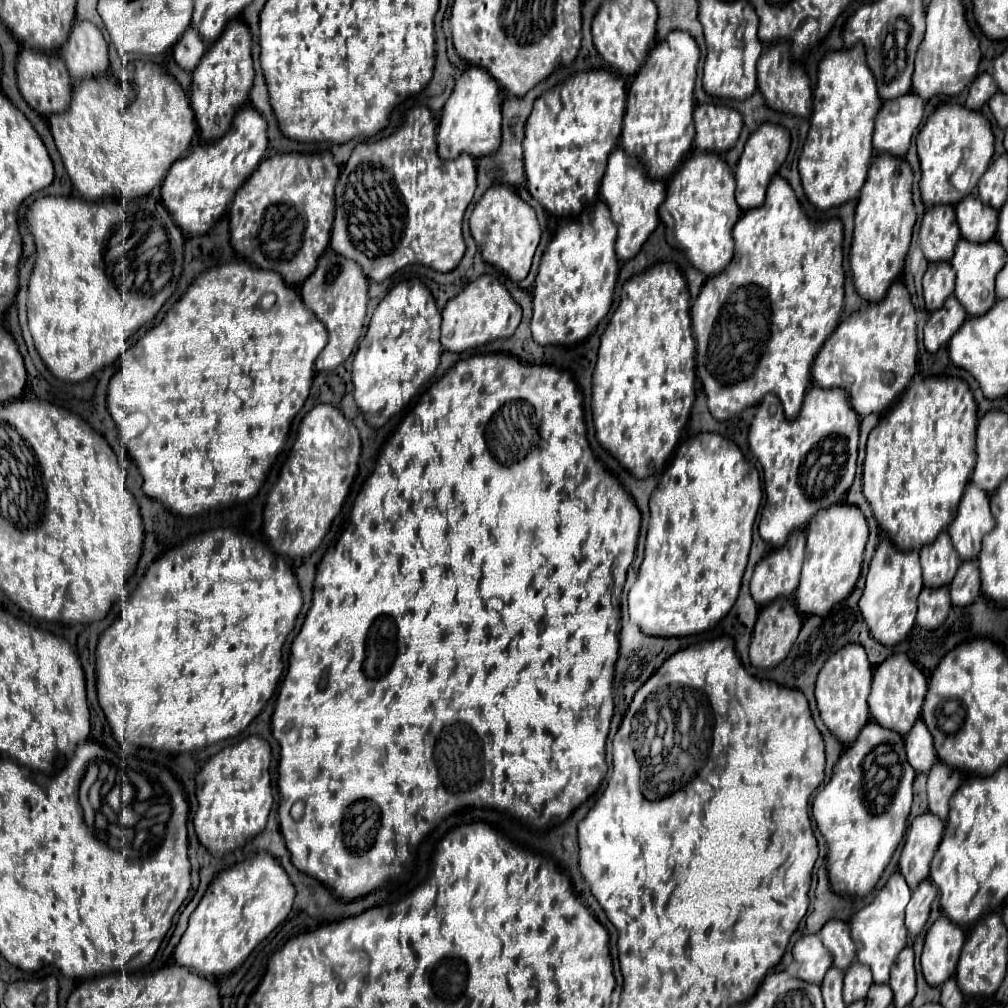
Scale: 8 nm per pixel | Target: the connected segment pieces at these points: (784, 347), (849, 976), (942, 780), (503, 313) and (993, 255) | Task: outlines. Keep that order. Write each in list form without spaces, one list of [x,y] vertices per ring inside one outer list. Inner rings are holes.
[[[777,174],[777,176],[771,180],[771,186],[767,188],[767,200],[765,200],[765,204],[763,204],[763,206],[759,206],[759,208],[755,208],[755,210],[747,210],[747,212],[743,212],[743,214],[741,214],[739,222],[733,226],[733,240],[735,240],[735,256],[733,256],[731,264],[729,264],[729,266],[727,266],[721,274],[717,274],[717,276],[713,276],[713,278],[709,278],[709,280],[705,282],[705,286],[701,288],[699,298],[695,300],[695,304],[693,304],[693,308],[691,308],[691,318],[693,318],[693,336],[695,336],[695,342],[697,342],[697,376],[699,376],[701,384],[703,384],[705,394],[707,394],[709,412],[711,412],[711,414],[713,414],[713,418],[717,418],[717,420],[727,420],[727,418],[731,418],[731,416],[735,416],[735,414],[743,412],[743,410],[745,410],[745,408],[749,408],[749,406],[757,406],[757,404],[763,400],[763,396],[765,396],[765,394],[775,394],[775,396],[779,398],[779,402],[783,404],[783,412],[785,412],[787,420],[795,420],[795,418],[799,416],[799,410],[801,410],[801,404],[803,404],[805,392],[807,392],[807,388],[809,388],[809,384],[811,384],[811,362],[813,362],[815,354],[819,352],[819,348],[823,346],[823,342],[831,336],[831,332],[833,332],[833,330],[839,326],[839,322],[841,322],[841,312],[843,312],[843,282],[845,282],[845,274],[843,274],[843,254],[841,254],[841,244],[843,244],[843,226],[841,226],[841,222],[839,222],[839,220],[829,220],[829,222],[811,222],[811,220],[803,214],[803,210],[801,210],[801,206],[799,206],[799,202],[797,202],[797,198],[795,198],[793,188],[789,186],[789,182]]]
[[[855,962],[845,970],[845,982],[843,982],[843,1000],[845,1004],[863,1000],[871,988],[871,972],[867,966]]]
[[[937,762],[927,780],[927,798],[929,798],[929,812],[939,816],[943,822],[947,822],[949,816],[949,800],[961,786],[963,774],[957,770],[947,770],[943,762]]]
[[[483,274],[471,282],[459,296],[451,298],[441,312],[441,346],[449,352],[463,352],[493,340],[511,338],[521,322],[521,306],[511,298],[507,288],[493,276]]]
[[[965,238],[959,240],[959,246],[955,248],[955,254],[951,258],[951,268],[955,270],[955,296],[963,304],[969,318],[977,318],[987,314],[991,306],[995,304],[995,278],[999,270],[1005,266],[1005,250],[999,246],[997,240],[989,240],[985,244],[973,244]]]

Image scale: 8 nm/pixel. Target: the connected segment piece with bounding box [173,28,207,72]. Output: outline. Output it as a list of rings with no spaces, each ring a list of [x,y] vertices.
[[[191,28],[191,30],[187,30],[187,34],[183,34],[183,42],[179,42],[179,46],[175,46],[175,50],[173,50],[175,62],[179,64],[179,68],[193,72],[195,66],[199,64],[201,56],[205,54],[205,48],[207,46],[201,42],[199,34]]]

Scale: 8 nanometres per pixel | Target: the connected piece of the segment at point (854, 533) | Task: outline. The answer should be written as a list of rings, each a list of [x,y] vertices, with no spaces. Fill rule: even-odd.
[[[835,504],[819,510],[807,526],[807,550],[801,572],[801,582],[795,592],[795,608],[805,616],[827,614],[837,602],[847,598],[861,574],[863,550],[867,544],[867,522],[863,512],[855,506]]]

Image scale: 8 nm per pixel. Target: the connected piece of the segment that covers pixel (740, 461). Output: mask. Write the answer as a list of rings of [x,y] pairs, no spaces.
[[[699,434],[687,442],[683,442],[673,460],[667,464],[661,482],[657,486],[657,490],[653,492],[651,500],[649,500],[649,508],[651,508],[651,520],[649,520],[649,528],[647,528],[647,544],[645,544],[645,560],[637,572],[637,580],[629,590],[629,620],[633,624],[637,624],[641,628],[643,634],[647,636],[657,636],[657,638],[681,638],[681,636],[691,636],[703,630],[713,628],[721,618],[727,616],[727,612],[733,608],[737,594],[739,594],[739,586],[741,586],[741,578],[747,566],[747,558],[749,558],[749,548],[751,548],[751,532],[753,532],[753,522],[761,504],[761,480],[759,480],[759,472],[753,464],[749,464],[745,460],[745,456],[741,454],[739,446],[719,434]]]

